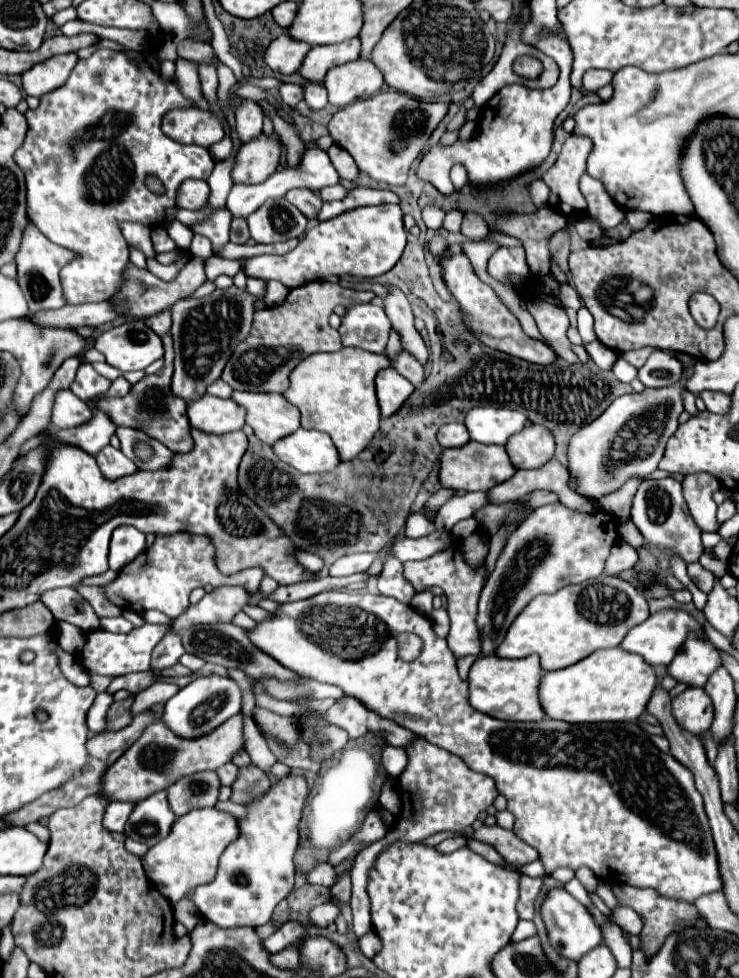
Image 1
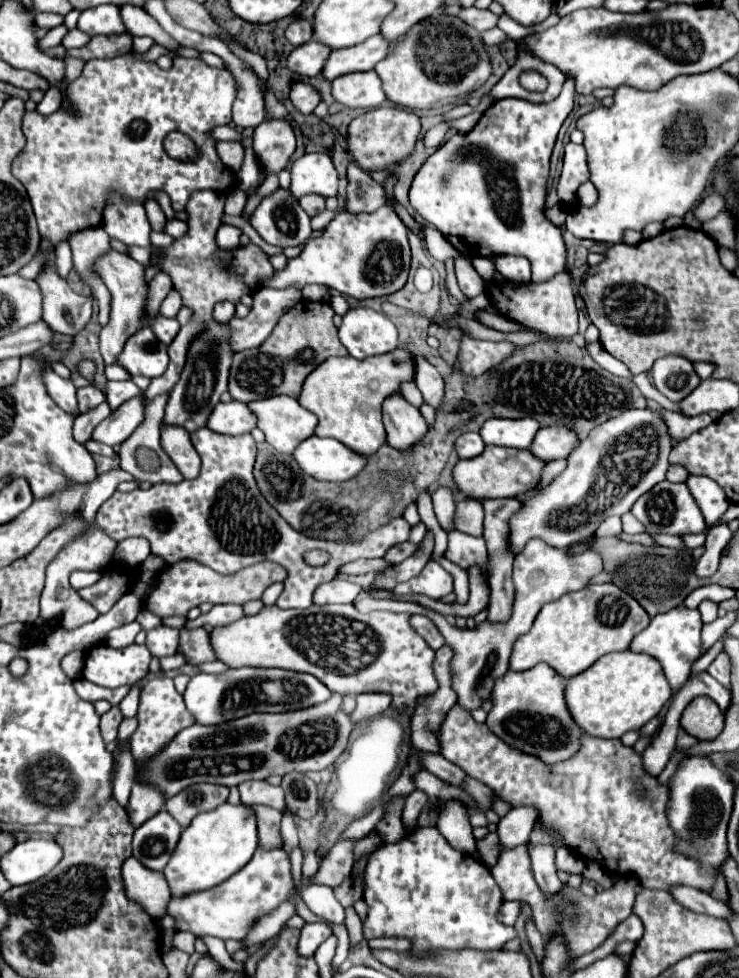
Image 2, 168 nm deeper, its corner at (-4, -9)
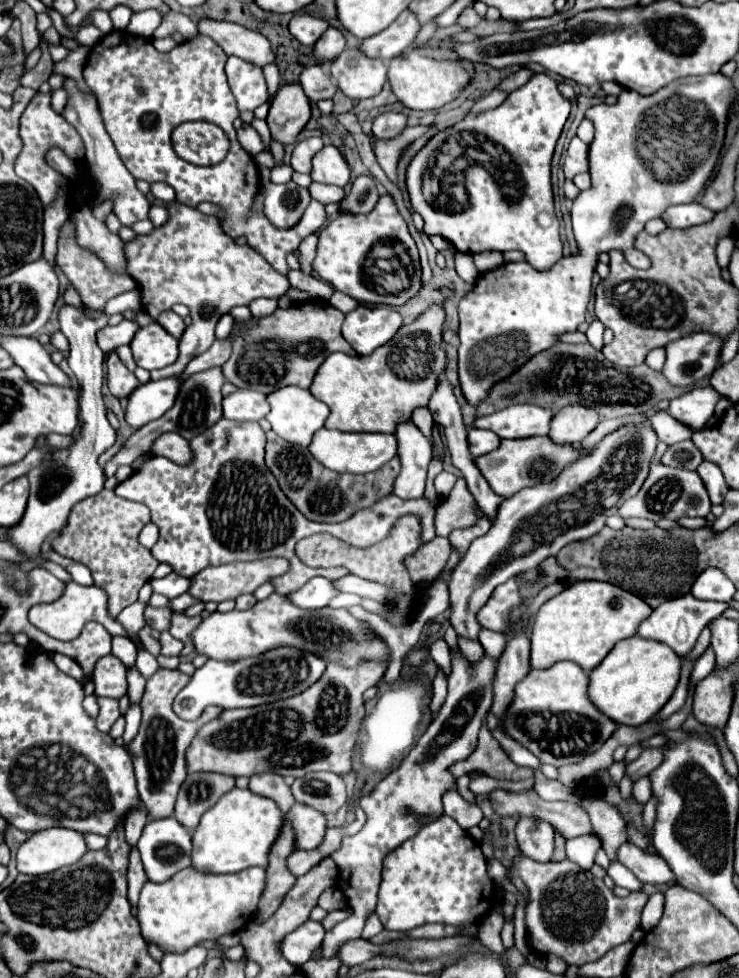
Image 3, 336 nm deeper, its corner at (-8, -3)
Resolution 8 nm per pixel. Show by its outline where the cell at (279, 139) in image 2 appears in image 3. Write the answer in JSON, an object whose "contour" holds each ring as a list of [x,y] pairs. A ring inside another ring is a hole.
{"contour":[[[300,83],[282,85],[270,103],[270,113],[266,119],[272,137],[284,145],[290,145],[304,129],[308,119],[310,99],[304,95],[304,89],[300,89]]]}

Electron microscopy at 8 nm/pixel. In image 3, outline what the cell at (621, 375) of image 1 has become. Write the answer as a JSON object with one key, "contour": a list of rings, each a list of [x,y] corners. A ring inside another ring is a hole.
{"contour":[[[594,319],[594,321],[590,323],[588,331],[586,331],[586,335],[588,335],[588,343],[590,343],[590,345],[594,345],[596,349],[602,349],[602,347],[604,347],[604,343],[602,343],[604,329],[606,329],[606,327],[604,327],[598,319]]]}

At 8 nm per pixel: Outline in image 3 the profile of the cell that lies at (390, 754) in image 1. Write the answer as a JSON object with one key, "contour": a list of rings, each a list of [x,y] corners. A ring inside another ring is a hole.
{"contour":[[[458,791],[444,793],[442,801],[444,801],[444,813],[448,817],[452,817],[460,825],[466,825],[466,820],[474,820],[474,823],[478,823],[479,825],[484,818],[483,812],[478,804],[468,803]]]}

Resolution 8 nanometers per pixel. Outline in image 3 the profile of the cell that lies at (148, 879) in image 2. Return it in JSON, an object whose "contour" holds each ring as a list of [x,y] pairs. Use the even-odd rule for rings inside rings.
{"contour":[[[134,847],[130,853],[130,867],[128,867],[128,899],[132,905],[138,903],[138,895],[140,895],[146,881],[148,881],[148,877],[146,877],[146,871],[142,867],[140,853]]]}

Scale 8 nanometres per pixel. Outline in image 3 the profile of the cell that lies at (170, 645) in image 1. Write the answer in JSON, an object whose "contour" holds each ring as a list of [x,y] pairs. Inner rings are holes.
{"contour":[[[146,605],[144,619],[146,619],[146,623],[152,629],[164,631],[164,629],[170,629],[170,613],[172,611],[168,607],[152,607],[152,605]]]}

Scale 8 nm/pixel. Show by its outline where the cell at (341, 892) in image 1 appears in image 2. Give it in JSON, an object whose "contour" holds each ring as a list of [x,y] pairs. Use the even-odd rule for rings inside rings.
{"contour":[[[354,907],[346,909],[346,929],[350,933],[350,943],[358,943],[358,941],[364,939],[364,935],[362,935],[362,919],[354,911]]]}

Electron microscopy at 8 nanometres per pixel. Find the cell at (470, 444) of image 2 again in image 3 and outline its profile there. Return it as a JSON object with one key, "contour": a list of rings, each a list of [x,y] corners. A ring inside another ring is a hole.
{"contour":[[[470,429],[468,431],[468,443],[470,443],[470,451],[474,457],[486,455],[490,451],[494,451],[500,445],[500,437],[492,431],[486,429]]]}

